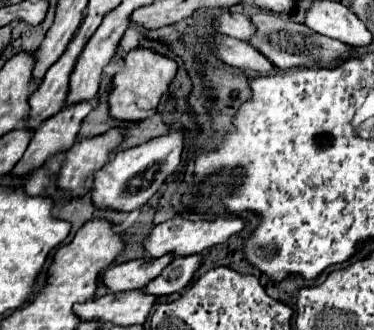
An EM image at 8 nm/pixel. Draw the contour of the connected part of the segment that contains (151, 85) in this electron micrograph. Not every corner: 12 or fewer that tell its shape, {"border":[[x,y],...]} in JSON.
{"border":[[144,47],[124,57],[110,113],[142,121],[176,77],[176,61]]}

